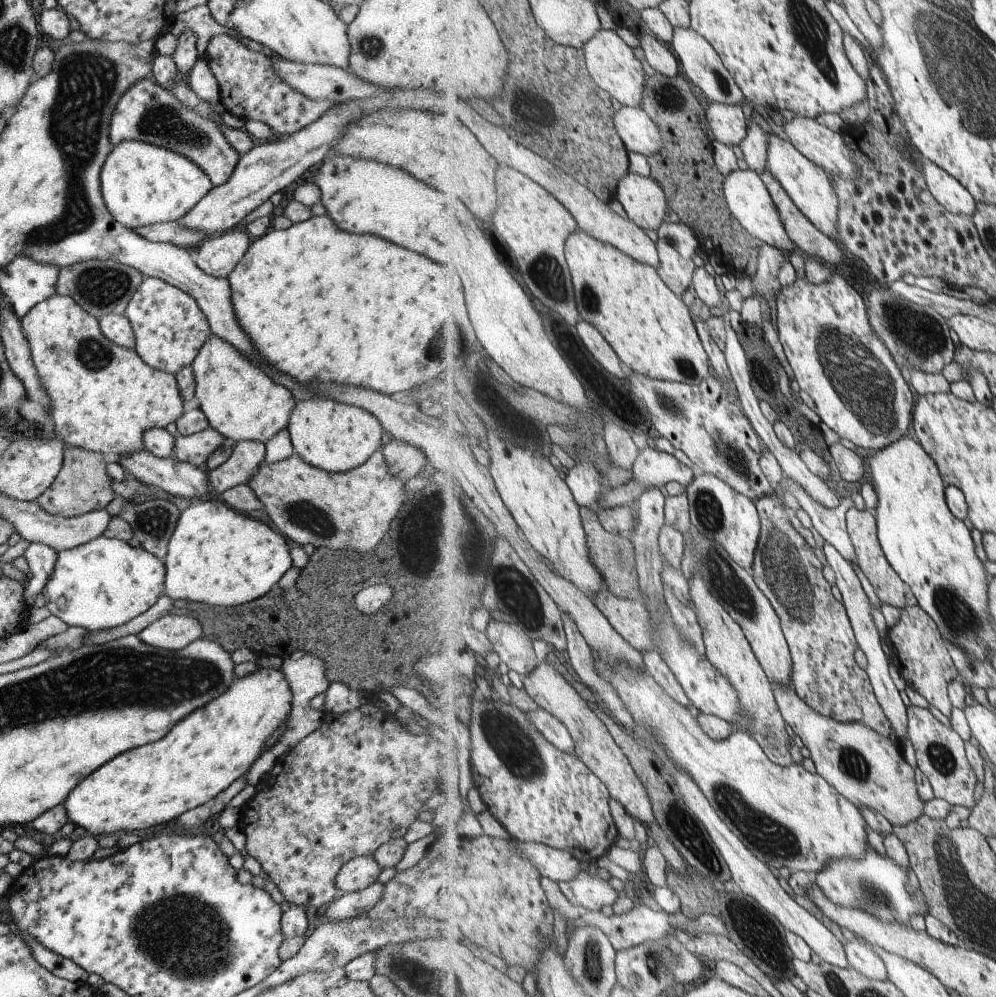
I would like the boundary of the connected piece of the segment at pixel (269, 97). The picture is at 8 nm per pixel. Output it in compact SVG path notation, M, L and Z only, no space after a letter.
M229 35L214 36L205 47L205 58L211 74L215 77L218 84L218 102L221 103L225 112L233 116L239 116L243 120L258 120L269 126L271 134L275 133L278 137L285 137L293 134L295 130L311 124L315 118L319 118L329 107L338 105L336 101L314 101L307 98L300 92L293 90L285 84L274 72L270 64L270 58L261 52L254 52L243 46L237 39Z

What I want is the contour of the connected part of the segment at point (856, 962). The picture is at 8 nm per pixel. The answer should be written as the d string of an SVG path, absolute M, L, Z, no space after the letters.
M854 939L844 945L847 962L855 971L876 981L886 981L887 970L881 958L871 950L868 944Z

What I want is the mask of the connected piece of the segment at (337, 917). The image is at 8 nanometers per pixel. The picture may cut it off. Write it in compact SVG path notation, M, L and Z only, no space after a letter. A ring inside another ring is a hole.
M375 881L367 888L352 893L338 893L323 914L324 920L340 921L351 917L359 917L360 914L367 914L384 895L385 884Z

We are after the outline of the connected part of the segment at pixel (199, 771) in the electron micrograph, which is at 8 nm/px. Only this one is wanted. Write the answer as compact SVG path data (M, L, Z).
M257 667L246 676L235 678L231 686L209 704L193 710L185 720L177 722L165 738L123 752L89 774L81 784L62 802L68 822L81 826L93 836L104 836L114 832L131 833L145 830L157 824L171 822L189 808L202 805L213 796L225 790L237 776L244 776L255 758L261 754L263 742L273 734L273 730L290 716L292 692L281 669Z

